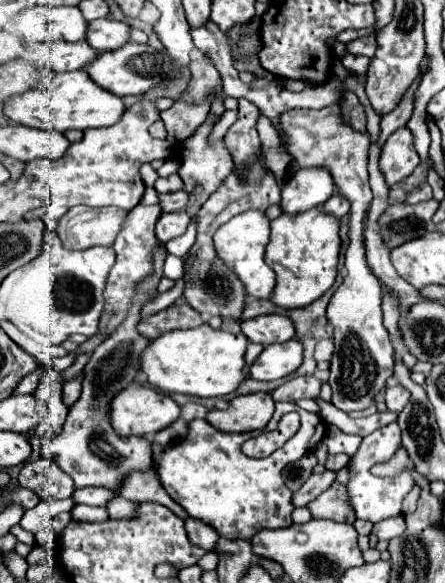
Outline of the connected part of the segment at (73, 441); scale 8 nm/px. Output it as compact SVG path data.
M165 247L154 249L154 273L141 281L138 293L134 297L133 307L128 310L128 319L118 327L114 335L102 341L96 351L92 353L88 365L84 367L82 377L82 395L76 405L68 411L68 419L64 423L64 431L56 439L42 439L44 443L44 457L52 459L60 469L64 469L76 487L106 487L114 489L130 471L148 469L152 465L152 443L144 437L122 437L110 425L110 403L112 399L134 383L140 371L140 355L148 347L150 339L142 337L136 331L140 321L140 310L157 290L160 279L163 277L163 265L167 251Z

